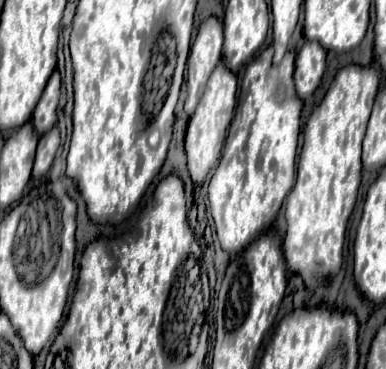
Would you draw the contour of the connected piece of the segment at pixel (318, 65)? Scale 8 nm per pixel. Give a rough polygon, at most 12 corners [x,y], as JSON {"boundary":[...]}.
{"boundary":[[305,42],[295,58],[295,90],[309,98],[325,72],[325,50]]}

